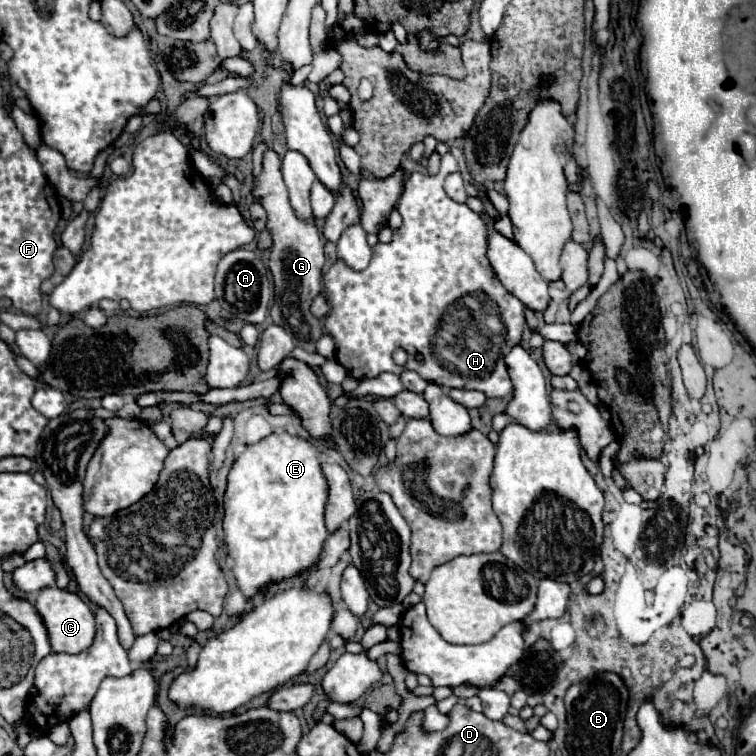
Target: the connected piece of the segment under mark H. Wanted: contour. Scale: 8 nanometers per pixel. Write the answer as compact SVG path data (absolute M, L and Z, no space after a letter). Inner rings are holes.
M446 153L436 175L412 173L404 183L404 191L398 201L402 225L394 231L392 241L376 243L372 248L372 261L362 271L350 269L340 259L330 267L324 275L324 295L332 309L324 319L324 327L336 343L336 361L356 381L378 377L384 371L400 375L404 369L412 369L422 375L422 379L438 383L440 387L476 389L486 397L506 397L514 387L508 377L504 357L510 353L510 347L516 347L522 341L524 305L508 293L502 283L498 285L498 277L486 257L488 227L482 217L444 193L442 181L454 171L458 171L458 163L452 153ZM490 315L500 317L504 329L488 329L486 319ZM398 347L408 353L408 363L404 367L392 361L392 351ZM416 353L424 357L422 363L416 361Z

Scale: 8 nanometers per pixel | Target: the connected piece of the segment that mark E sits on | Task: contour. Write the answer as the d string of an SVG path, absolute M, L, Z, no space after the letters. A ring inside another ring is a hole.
M288 433L270 435L236 459L228 475L224 497L224 543L234 559L232 571L246 599L268 589L270 581L302 579L320 559L322 543L328 537L324 507L328 485L318 461L318 449Z

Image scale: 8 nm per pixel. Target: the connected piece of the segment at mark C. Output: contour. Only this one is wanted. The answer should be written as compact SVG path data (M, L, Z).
M44 587L38 593L34 605L48 627L54 653L80 653L86 647L90 647L90 643L94 641L94 635L96 635L94 615L92 615L90 607L80 599L78 593L70 593L60 587Z

